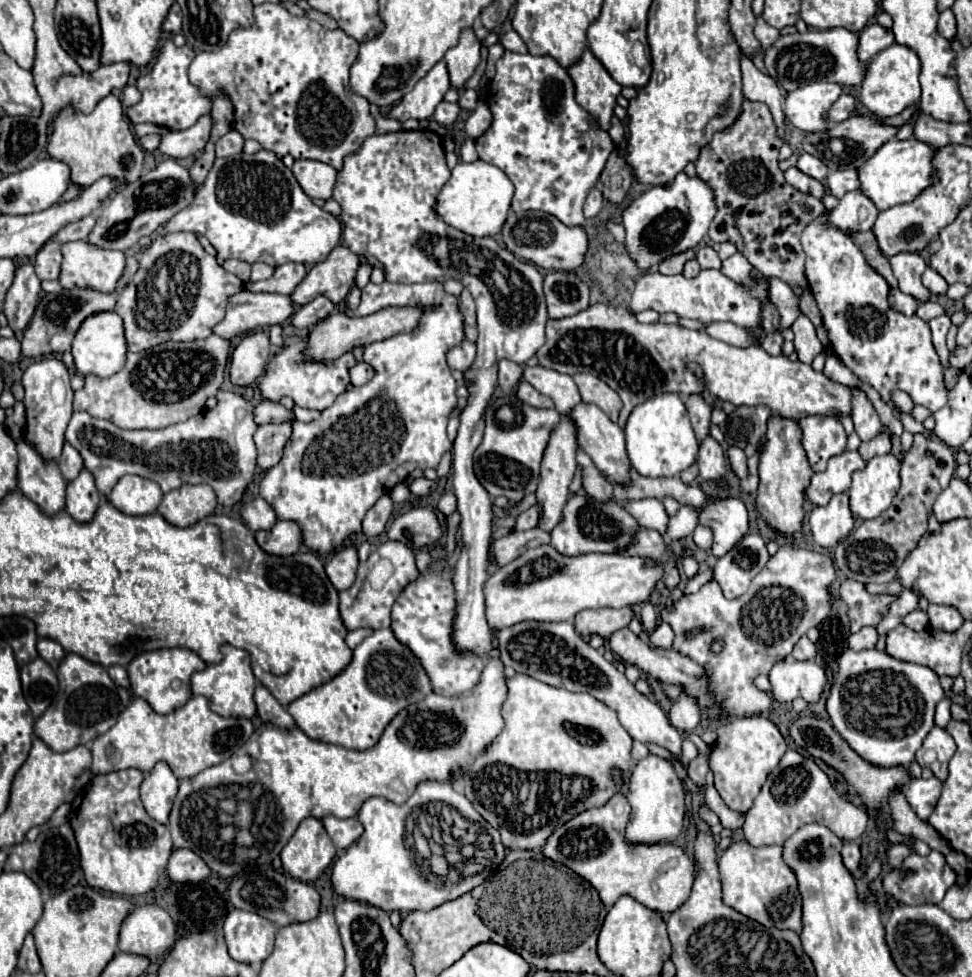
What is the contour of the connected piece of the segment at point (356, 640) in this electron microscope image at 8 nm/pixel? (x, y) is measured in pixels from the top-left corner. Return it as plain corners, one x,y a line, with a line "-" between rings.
358,628
358,630
350,630
348,634
346,634
346,646
350,646
350,648
356,648
368,634
372,634
372,630
364,630
364,628

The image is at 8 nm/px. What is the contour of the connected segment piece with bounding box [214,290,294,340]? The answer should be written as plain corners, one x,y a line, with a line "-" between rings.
242,290
228,302
226,318
214,326
214,334
230,340
258,326
284,324
294,314
294,304
282,294
252,294

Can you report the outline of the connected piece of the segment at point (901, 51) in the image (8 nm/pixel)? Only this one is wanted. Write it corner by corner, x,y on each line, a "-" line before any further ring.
900,44
888,46
886,50
878,52
868,64
868,72
860,90
860,104
878,118
898,116
902,110
918,104
920,100
918,74
920,74
920,58
916,56
914,50

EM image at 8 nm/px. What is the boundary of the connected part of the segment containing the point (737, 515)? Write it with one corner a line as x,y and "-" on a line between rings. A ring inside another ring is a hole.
718,498
718,502
710,502
706,510
702,510
702,518
698,518
702,526
710,526
714,532
712,554
716,558
724,556
746,532
748,532
748,512
742,500
738,498

